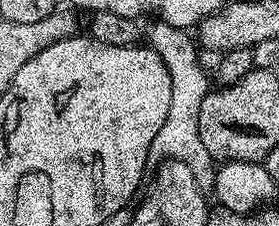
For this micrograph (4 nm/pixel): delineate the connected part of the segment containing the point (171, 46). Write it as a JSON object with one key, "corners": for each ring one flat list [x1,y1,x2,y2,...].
{"corners":[[155,20,153,24,150,33,148,29,148,45,158,52,160,59,164,59,164,65,168,67,168,75,172,79,172,104,168,106,164,127,160,127,156,139,152,139,150,161,161,163,181,159,190,166,196,175,196,183,202,190,213,190,216,162,208,155,203,141,200,140,200,103,212,88,211,78,202,67,199,46,193,36,190,38,191,34,187,30,172,27,167,21]]}

